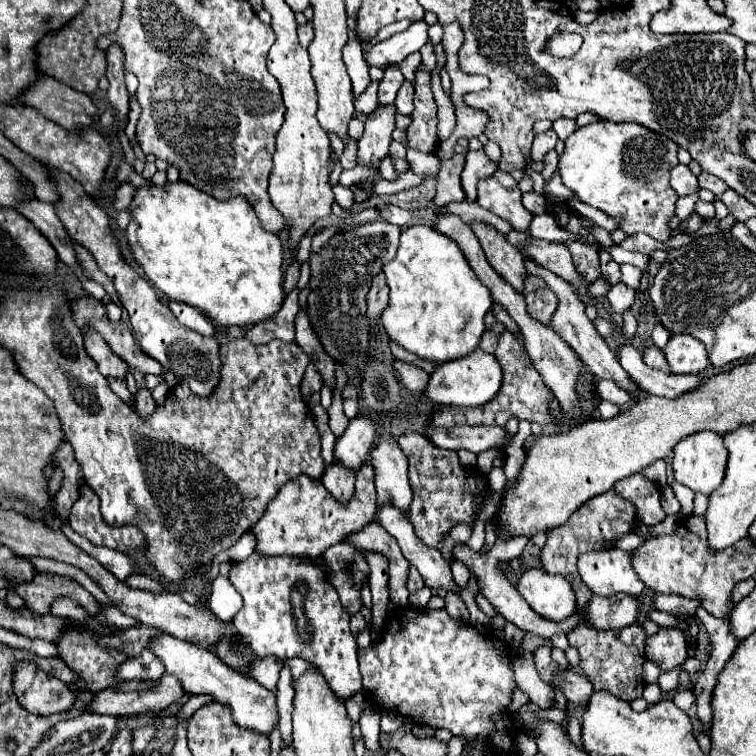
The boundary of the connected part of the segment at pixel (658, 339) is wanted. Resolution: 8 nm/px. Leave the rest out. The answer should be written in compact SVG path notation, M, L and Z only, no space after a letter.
M656 324L652 330L652 340L654 340L654 346L662 350L666 346L666 342L670 340L670 332L662 324Z

